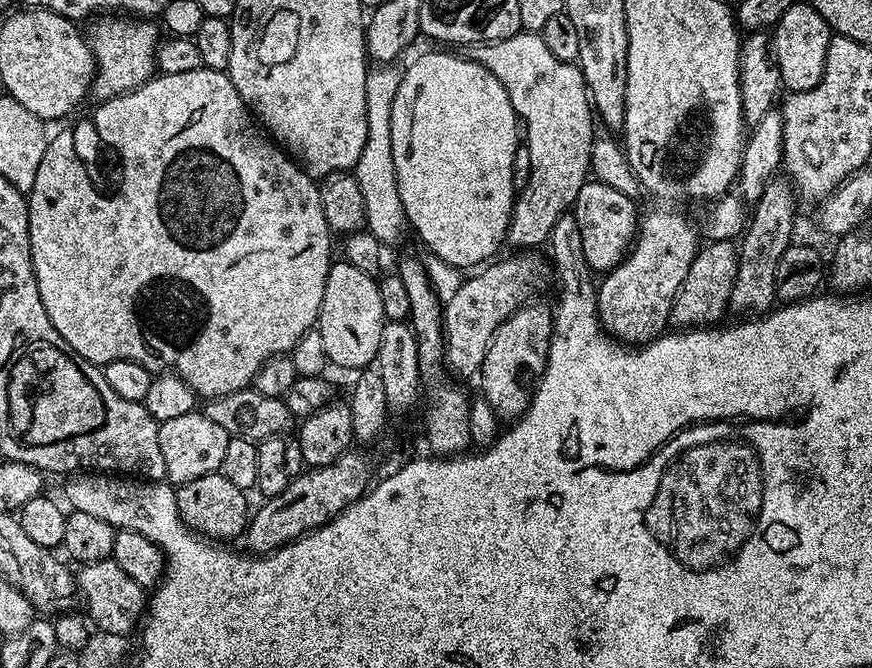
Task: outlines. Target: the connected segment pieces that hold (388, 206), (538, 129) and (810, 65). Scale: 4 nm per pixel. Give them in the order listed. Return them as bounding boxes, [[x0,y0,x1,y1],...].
[[354,66,406,245],[458,31,594,250],[771,2,833,92]]

